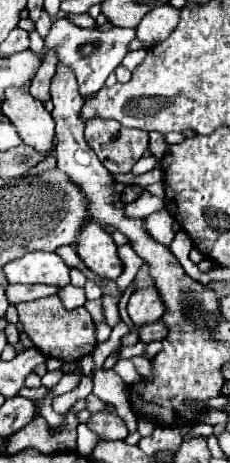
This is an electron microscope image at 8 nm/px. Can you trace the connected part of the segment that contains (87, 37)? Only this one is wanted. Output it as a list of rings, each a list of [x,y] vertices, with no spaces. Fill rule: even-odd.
[[[67,17],[55,19],[51,23],[49,35],[45,37],[45,47],[53,49],[59,55],[59,63],[73,67],[73,73],[79,83],[79,91],[83,97],[97,93],[105,79],[115,71],[115,67],[121,65],[123,57],[129,51],[129,43],[135,39],[137,29],[123,29],[123,27],[111,27],[111,29],[81,29],[73,25]]]

